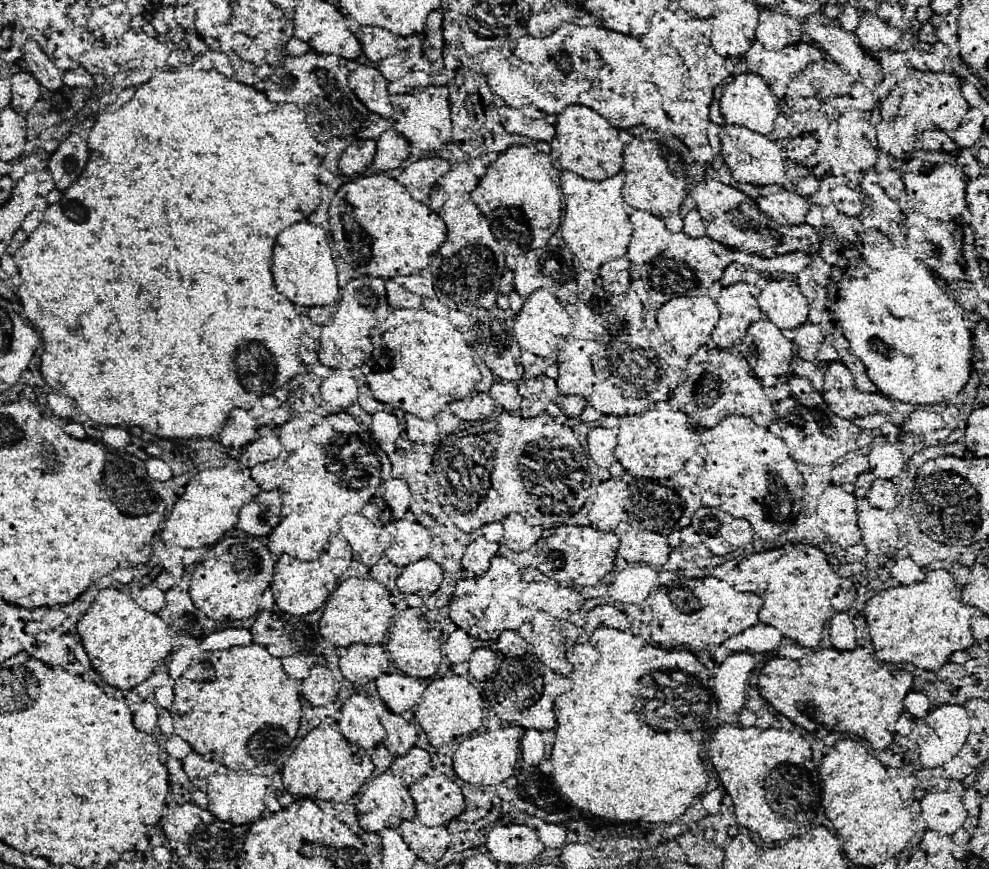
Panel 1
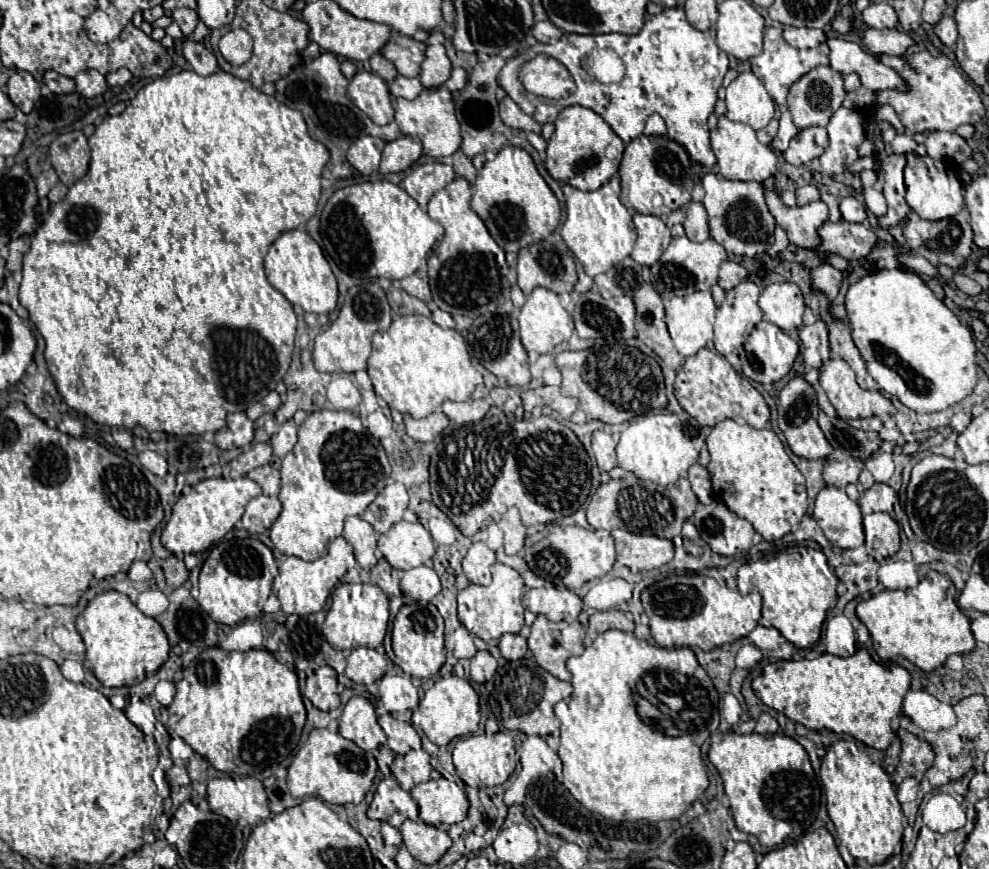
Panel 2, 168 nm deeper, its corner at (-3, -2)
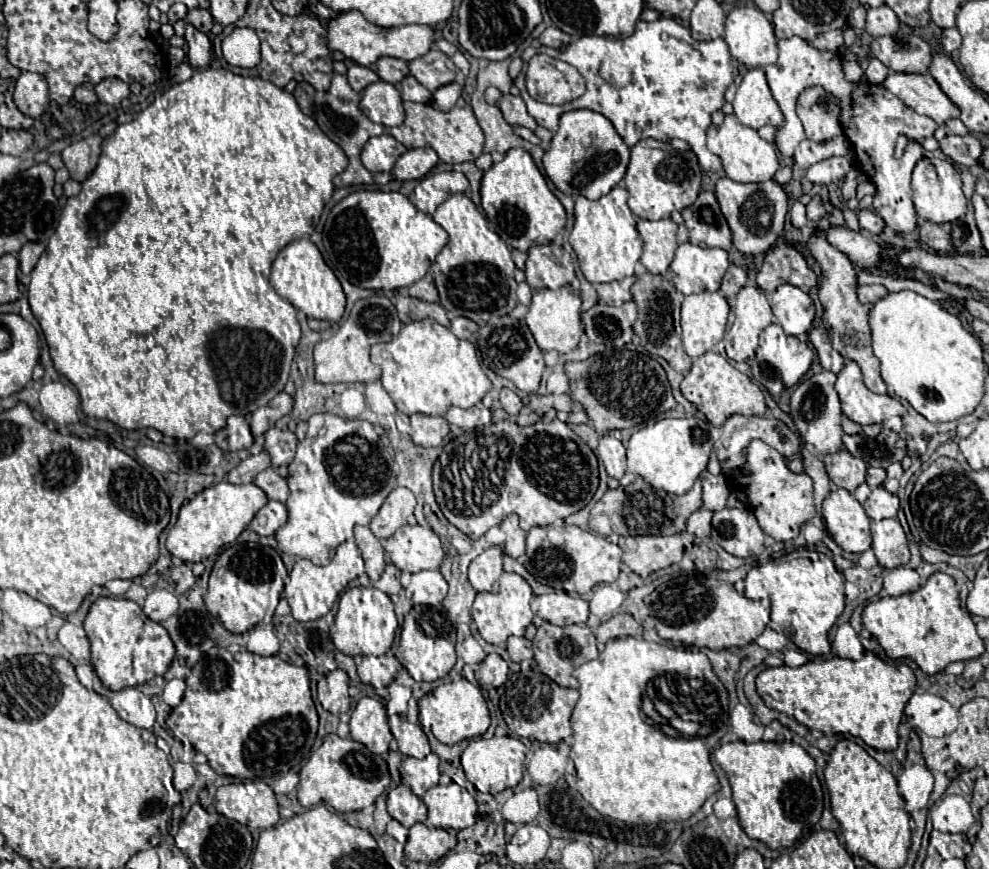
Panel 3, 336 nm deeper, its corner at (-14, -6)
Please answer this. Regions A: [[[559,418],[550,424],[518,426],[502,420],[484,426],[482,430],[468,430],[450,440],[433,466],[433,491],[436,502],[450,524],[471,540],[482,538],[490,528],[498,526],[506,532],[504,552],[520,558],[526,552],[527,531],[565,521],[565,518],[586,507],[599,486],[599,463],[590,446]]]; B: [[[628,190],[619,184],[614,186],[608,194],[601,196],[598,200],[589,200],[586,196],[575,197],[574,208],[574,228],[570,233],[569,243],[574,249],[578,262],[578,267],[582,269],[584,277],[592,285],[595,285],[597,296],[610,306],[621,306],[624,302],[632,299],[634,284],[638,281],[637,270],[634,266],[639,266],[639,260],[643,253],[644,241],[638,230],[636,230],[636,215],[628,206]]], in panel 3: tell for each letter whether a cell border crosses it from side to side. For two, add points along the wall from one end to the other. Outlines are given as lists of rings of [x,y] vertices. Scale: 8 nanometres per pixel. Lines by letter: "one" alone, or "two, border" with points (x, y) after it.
A: two, border (500, 524), (510, 513), (514, 512), (518, 517), (519, 525), (526, 531)
B: two, border (636, 274), (615, 280), (595, 285)

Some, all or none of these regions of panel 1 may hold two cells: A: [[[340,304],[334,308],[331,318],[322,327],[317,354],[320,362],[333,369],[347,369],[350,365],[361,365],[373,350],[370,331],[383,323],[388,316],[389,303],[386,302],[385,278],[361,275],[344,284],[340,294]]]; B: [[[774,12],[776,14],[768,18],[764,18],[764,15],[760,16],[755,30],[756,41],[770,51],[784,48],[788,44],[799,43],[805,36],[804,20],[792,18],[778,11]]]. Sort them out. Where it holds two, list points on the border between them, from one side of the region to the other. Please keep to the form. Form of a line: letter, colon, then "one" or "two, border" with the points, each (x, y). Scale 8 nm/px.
A: one
B: one

